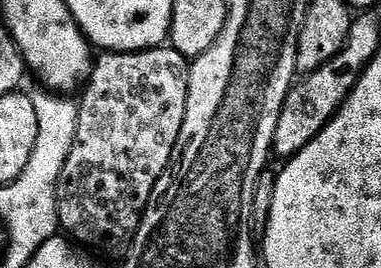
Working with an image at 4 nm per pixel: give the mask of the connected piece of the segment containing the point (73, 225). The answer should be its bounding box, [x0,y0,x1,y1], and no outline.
[57,46,191,252]

